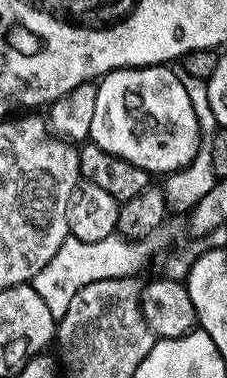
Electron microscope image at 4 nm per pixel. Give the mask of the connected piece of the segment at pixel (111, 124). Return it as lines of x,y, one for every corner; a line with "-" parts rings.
166,65
157,67
121,67
118,71
110,71
107,75
103,75
97,84
98,92
96,93
96,109
93,110
93,118
89,142
95,143
100,149
104,149
108,153
112,153
116,157
124,157
124,161
132,161
132,165
140,165
140,169
151,173
169,173
171,171
179,171
181,167
186,167
196,157
198,146
204,142
202,135
202,127
198,124
200,113
196,109
192,109
192,97
188,97
188,93
184,90
182,84
182,75
177,70
171,69

